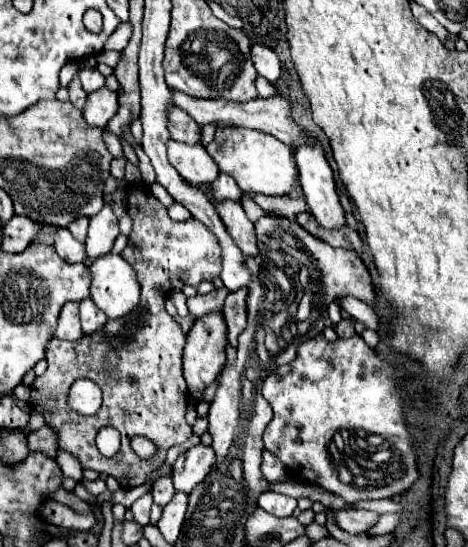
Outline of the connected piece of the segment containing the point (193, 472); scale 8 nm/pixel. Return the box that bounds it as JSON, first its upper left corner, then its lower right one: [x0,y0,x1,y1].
[172,444,214,494]

